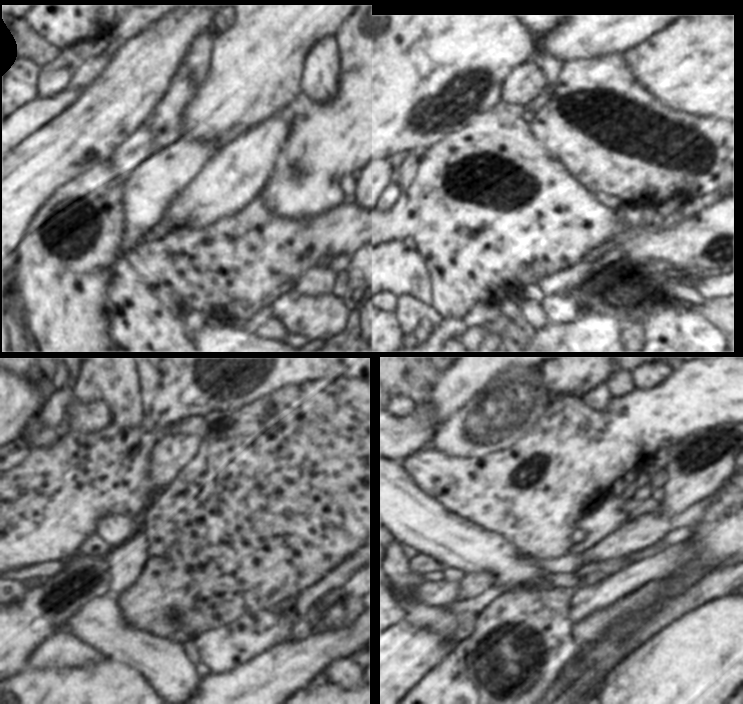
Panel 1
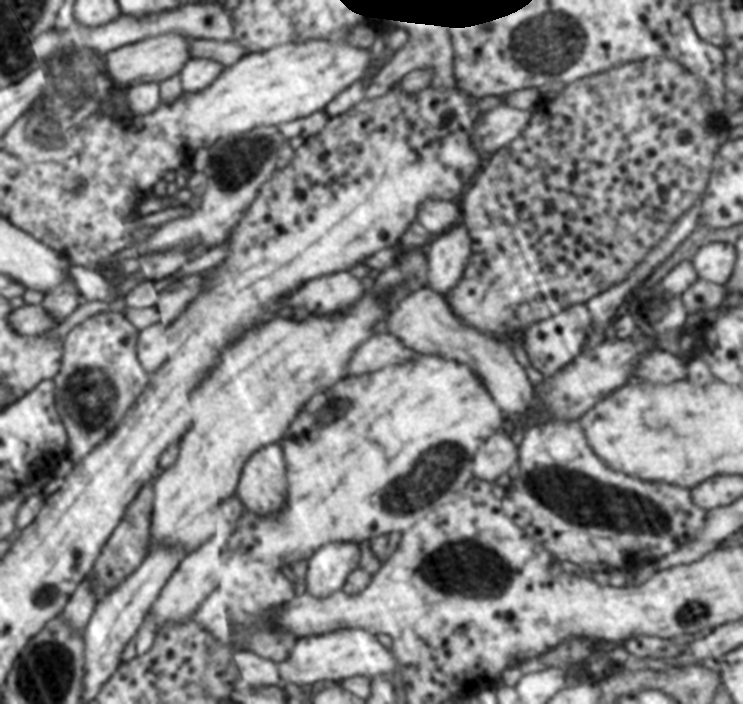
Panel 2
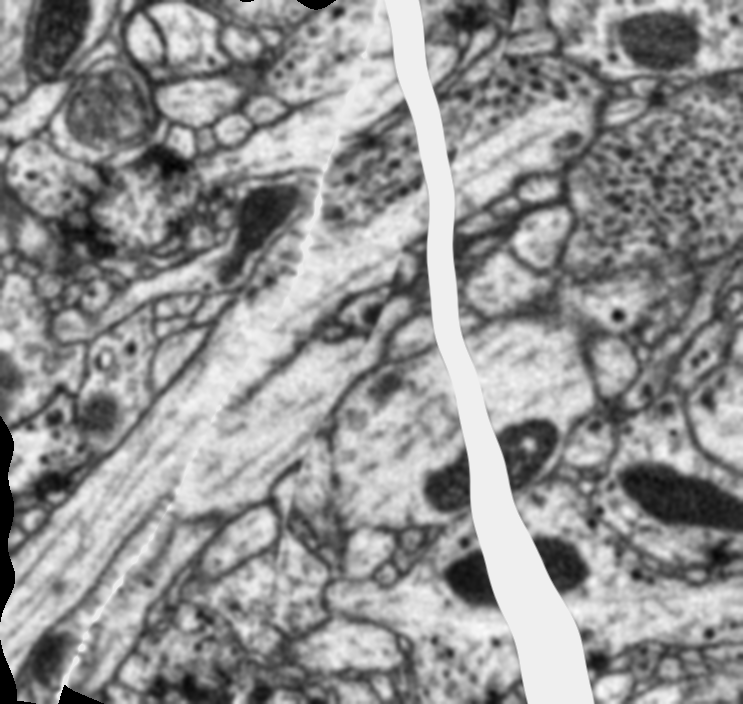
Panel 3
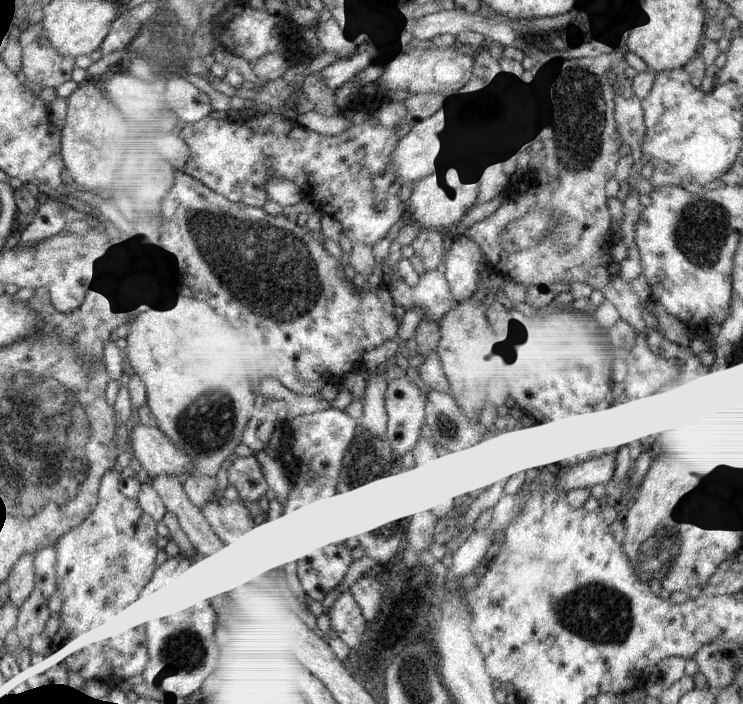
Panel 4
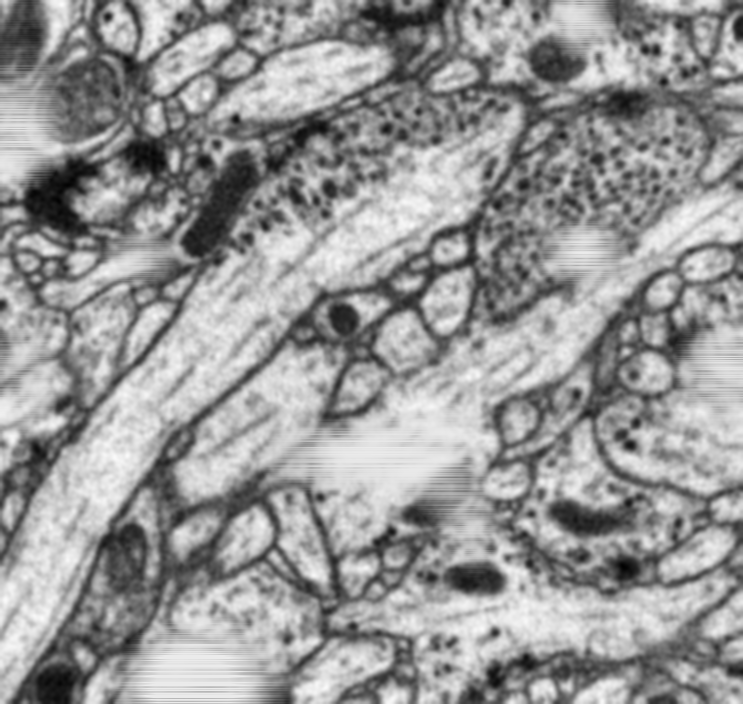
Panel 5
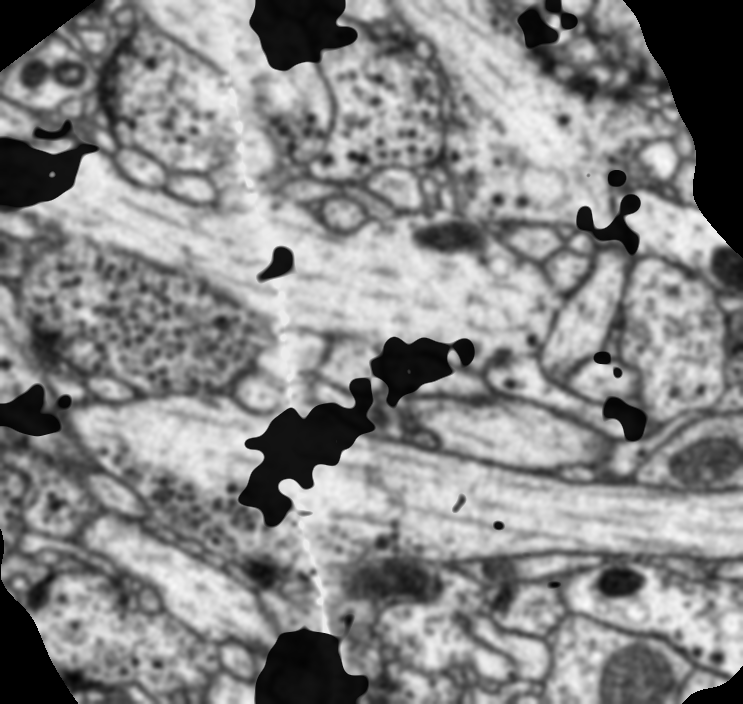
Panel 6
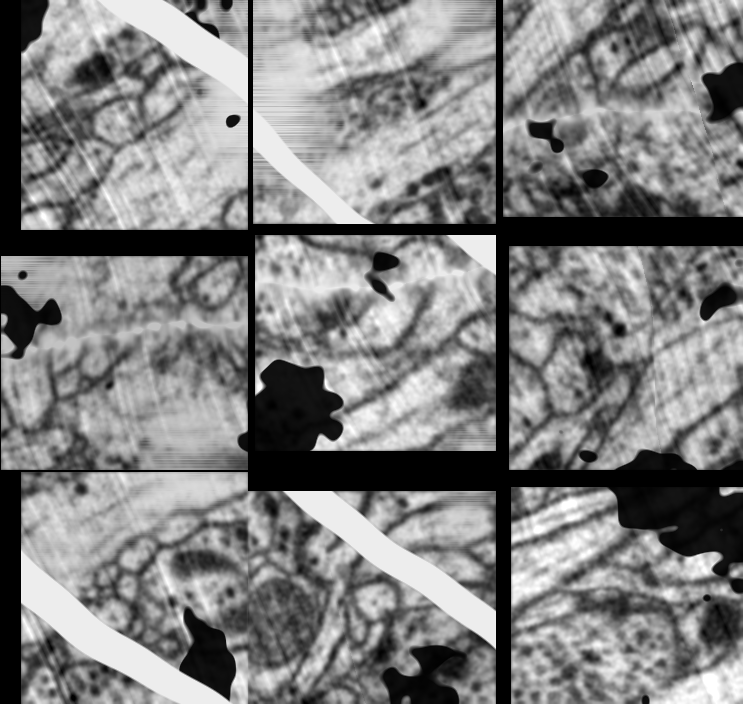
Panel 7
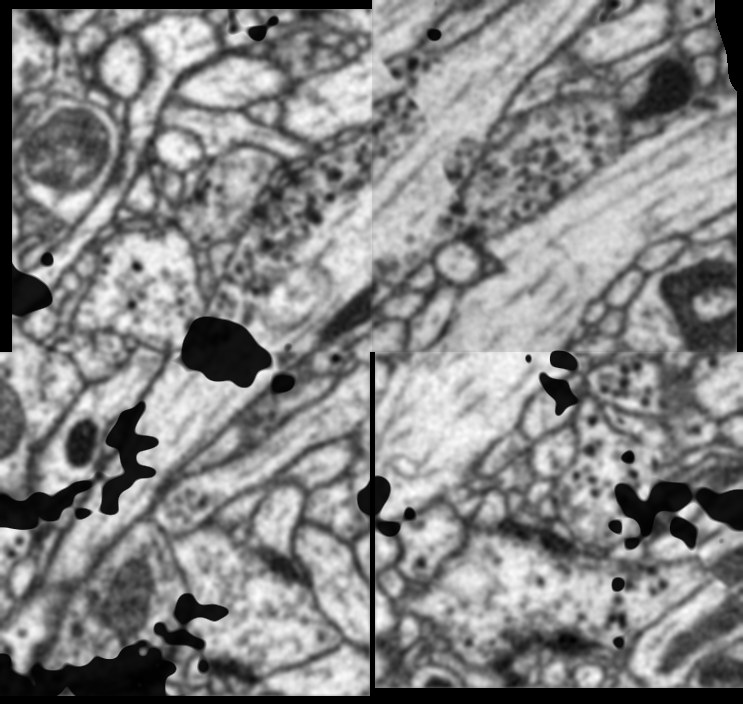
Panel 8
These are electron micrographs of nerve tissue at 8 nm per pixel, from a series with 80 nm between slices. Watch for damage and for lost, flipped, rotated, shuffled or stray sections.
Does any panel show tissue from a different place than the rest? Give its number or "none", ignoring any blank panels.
4

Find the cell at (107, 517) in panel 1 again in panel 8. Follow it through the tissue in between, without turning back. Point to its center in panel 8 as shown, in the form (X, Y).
(460, 262)

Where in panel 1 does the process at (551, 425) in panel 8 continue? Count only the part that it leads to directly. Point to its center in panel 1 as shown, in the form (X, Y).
(97, 622)

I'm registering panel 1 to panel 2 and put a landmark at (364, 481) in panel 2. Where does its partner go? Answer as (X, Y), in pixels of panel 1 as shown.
(400, 96)

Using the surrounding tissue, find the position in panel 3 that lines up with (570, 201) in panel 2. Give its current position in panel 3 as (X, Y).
(684, 180)

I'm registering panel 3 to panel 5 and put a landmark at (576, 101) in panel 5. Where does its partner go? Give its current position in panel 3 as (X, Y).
(677, 83)

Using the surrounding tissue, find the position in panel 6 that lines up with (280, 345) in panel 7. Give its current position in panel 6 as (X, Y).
(442, 75)

